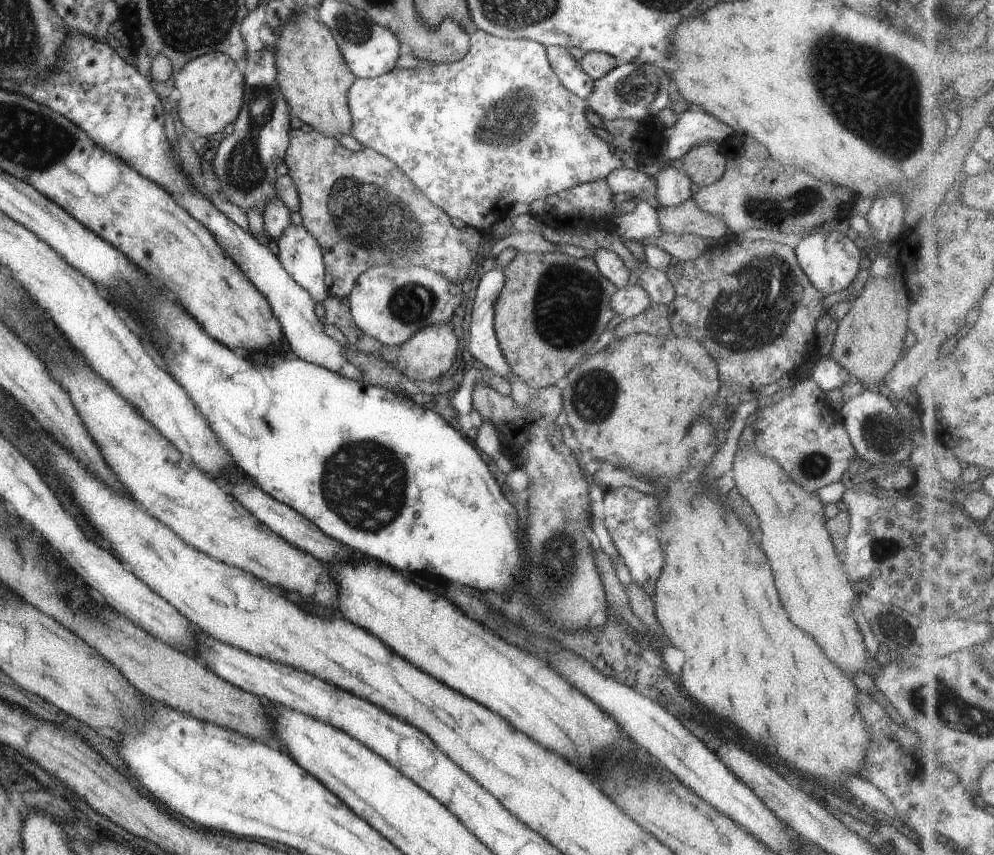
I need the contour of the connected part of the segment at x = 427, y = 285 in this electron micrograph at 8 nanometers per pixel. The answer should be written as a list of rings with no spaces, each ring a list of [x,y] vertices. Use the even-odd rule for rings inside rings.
[[[372,265],[358,278],[347,296],[358,328],[388,346],[406,342],[414,332],[432,324],[448,324],[462,304],[462,287],[427,268]]]

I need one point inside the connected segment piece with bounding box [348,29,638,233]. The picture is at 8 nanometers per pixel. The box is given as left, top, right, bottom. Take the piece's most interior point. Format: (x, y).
(442, 124)

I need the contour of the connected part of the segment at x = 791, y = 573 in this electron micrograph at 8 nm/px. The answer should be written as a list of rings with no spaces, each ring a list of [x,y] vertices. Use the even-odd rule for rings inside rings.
[[[754,444],[739,446],[735,452],[733,469],[734,480],[738,492],[748,498],[748,504],[756,510],[762,522],[762,550],[768,558],[768,564],[774,572],[776,586],[780,592],[780,600],[784,602],[784,608],[790,616],[790,620],[808,632],[816,644],[824,650],[826,658],[844,670],[846,675],[867,672],[869,651],[864,645],[864,637],[854,619],[852,612],[857,603],[856,590],[849,581],[849,576],[842,570],[843,562],[836,557],[836,548],[832,542],[830,532],[826,528],[825,504],[818,497],[817,492],[808,492],[804,486],[792,482],[788,474],[780,468],[780,464],[766,458],[756,450]]]

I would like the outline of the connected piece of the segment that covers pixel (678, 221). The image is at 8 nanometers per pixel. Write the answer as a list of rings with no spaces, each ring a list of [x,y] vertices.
[[[696,197],[688,198],[678,206],[657,208],[657,214],[664,233],[692,233],[713,240],[719,240],[730,233],[720,216],[700,208]]]

